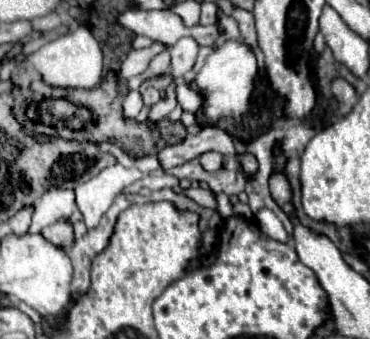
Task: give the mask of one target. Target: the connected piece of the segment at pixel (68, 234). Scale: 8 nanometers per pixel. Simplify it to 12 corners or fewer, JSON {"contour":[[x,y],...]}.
{"contour":[[68,218],[44,228],[42,236],[68,252],[74,226]]}

